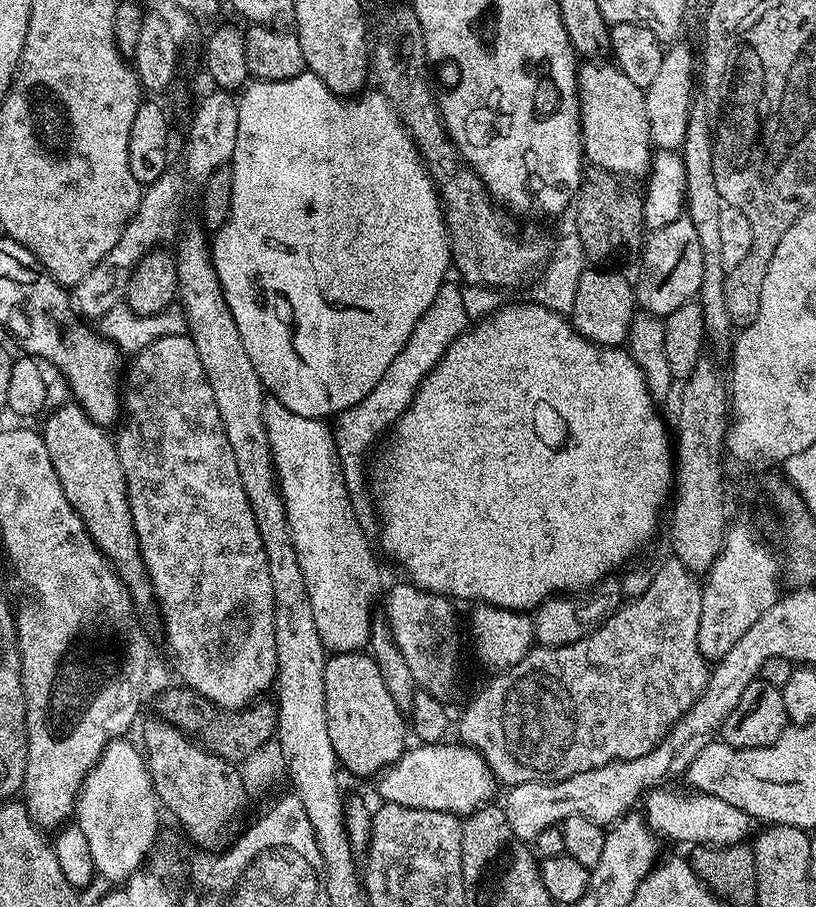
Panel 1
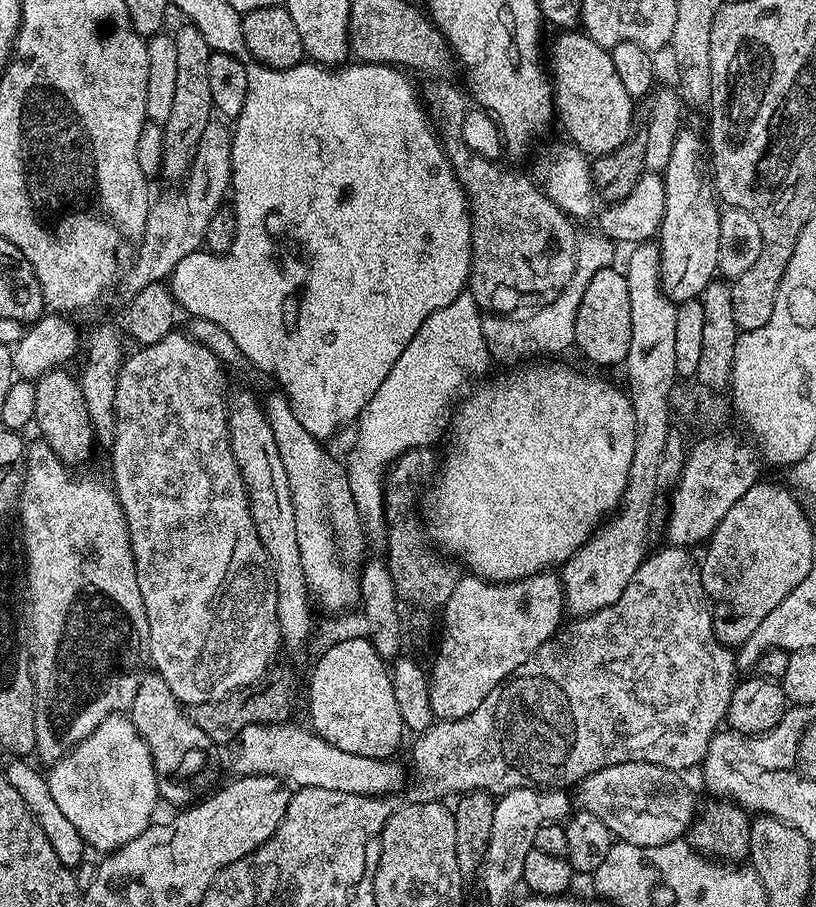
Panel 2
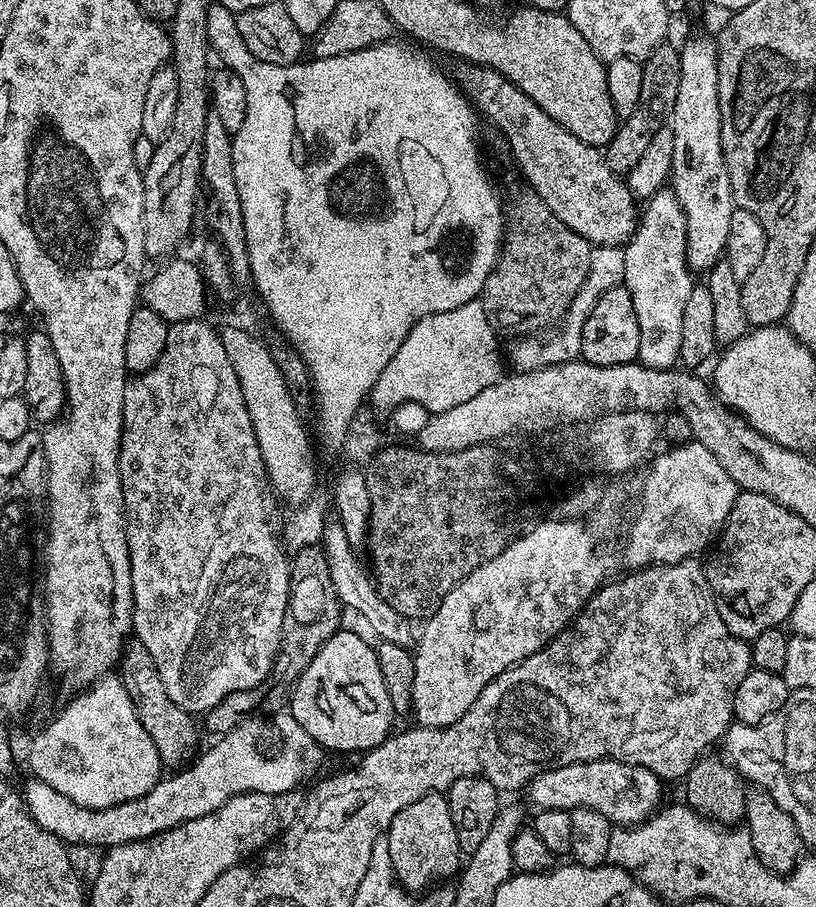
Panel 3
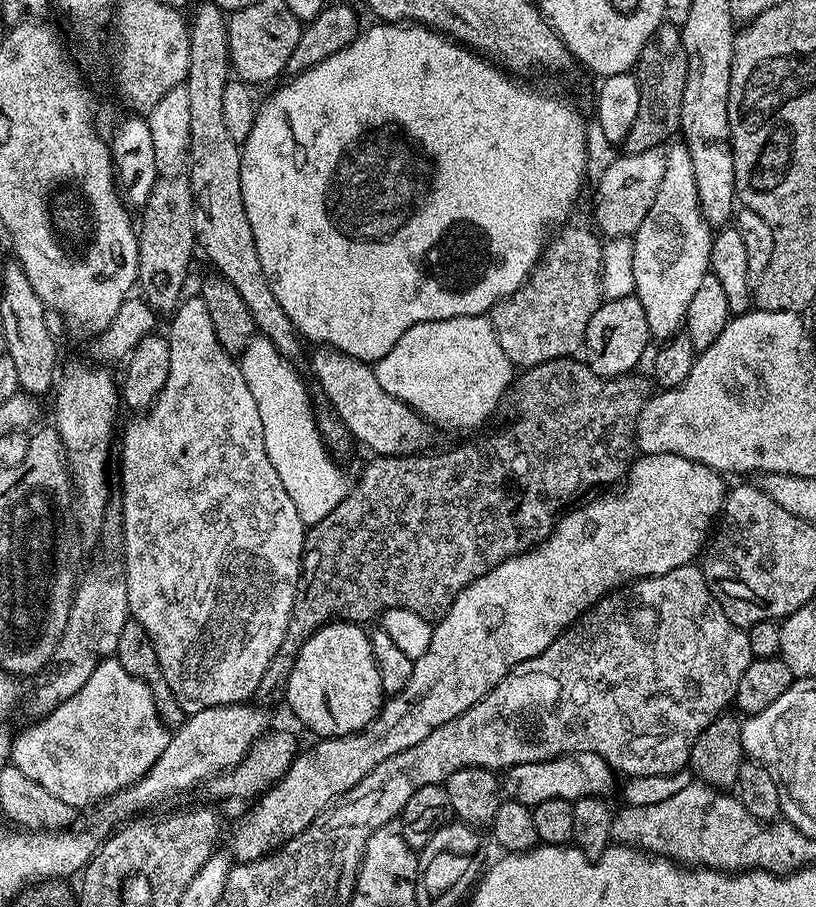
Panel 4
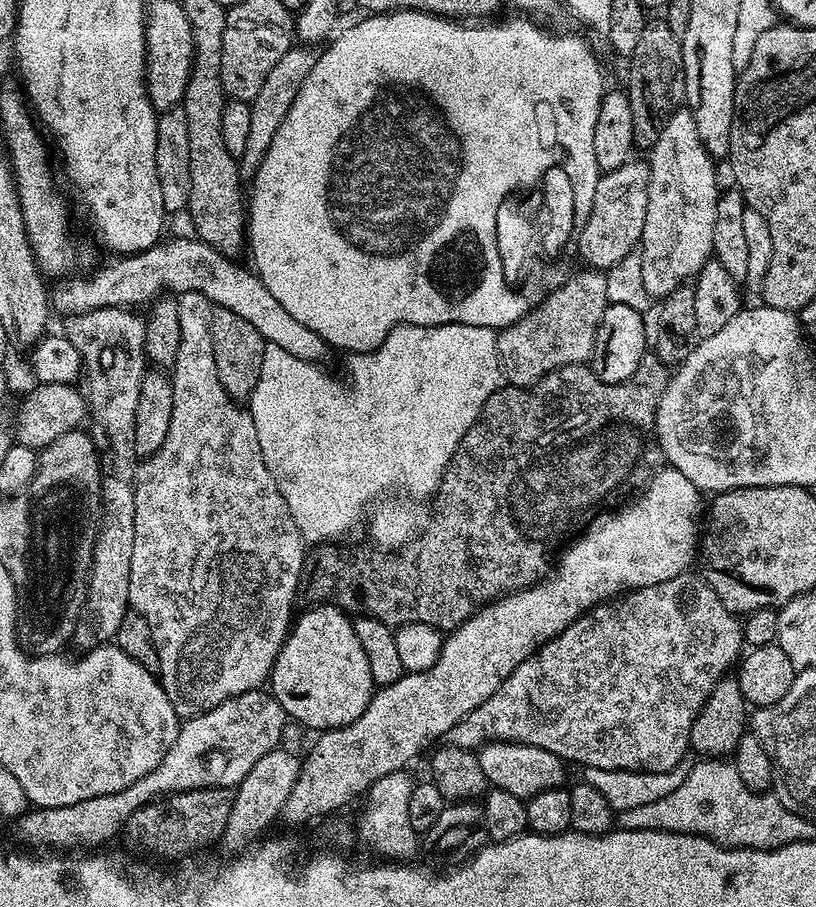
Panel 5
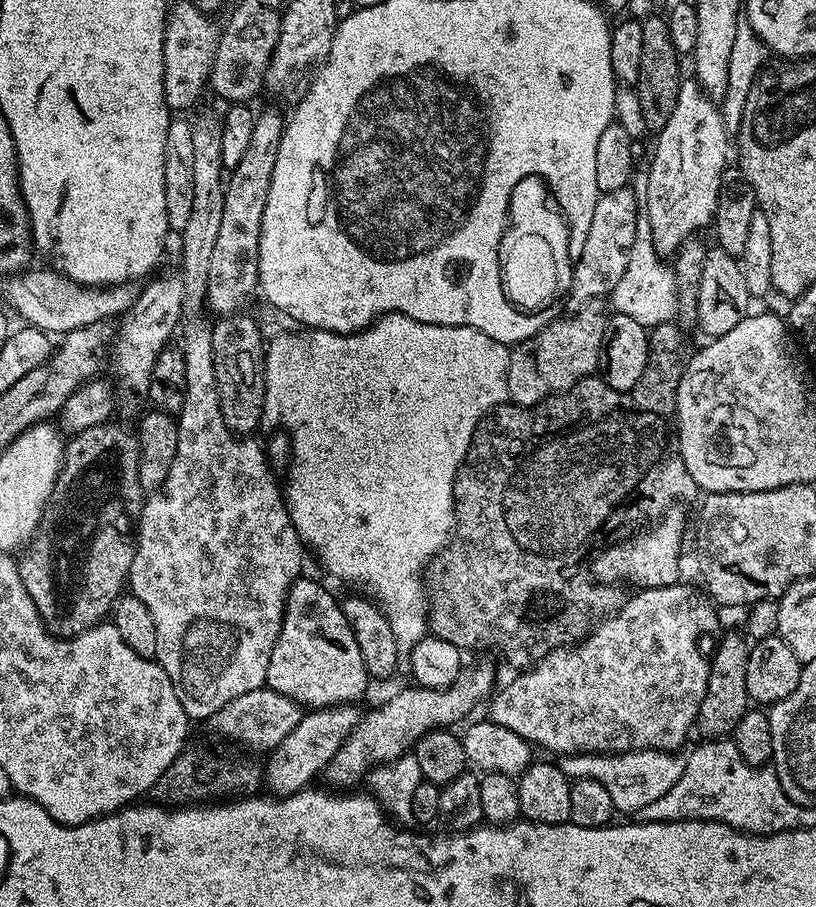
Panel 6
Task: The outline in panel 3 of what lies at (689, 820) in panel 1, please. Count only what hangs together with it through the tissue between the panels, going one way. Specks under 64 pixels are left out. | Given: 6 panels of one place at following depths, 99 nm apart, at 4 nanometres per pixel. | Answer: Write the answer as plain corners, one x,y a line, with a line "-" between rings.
591,760
590,762
574,762
570,766
562,766
538,774
527,784
528,800
541,808
589,808
598,810
598,814
606,814
606,818
613,826
635,826
649,820
661,807
660,799
664,796
665,785
659,776
654,775
646,766
627,764
621,760

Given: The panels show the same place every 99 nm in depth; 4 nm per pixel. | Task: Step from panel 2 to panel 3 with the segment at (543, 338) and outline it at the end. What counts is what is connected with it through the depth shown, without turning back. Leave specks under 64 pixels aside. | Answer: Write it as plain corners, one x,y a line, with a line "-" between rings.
605,244
593,247
590,254
590,266
582,286
570,302
568,312
565,313
562,323
559,325
560,335
554,337
549,344
543,344
540,340
528,336
520,340
506,350
506,360
511,364
512,372
533,372
545,368
548,365
563,364
566,361
575,360
581,352
581,331
586,326
586,318
590,318
590,310
606,294
606,290
619,288
624,282
626,270
626,258
624,249
620,246
606,246

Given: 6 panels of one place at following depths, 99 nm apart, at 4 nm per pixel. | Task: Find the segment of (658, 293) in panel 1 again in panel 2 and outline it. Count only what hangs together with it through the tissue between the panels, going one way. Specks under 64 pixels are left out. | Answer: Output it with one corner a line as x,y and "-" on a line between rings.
681,127
670,162
663,170
666,210
660,223
660,288
674,302
695,300
718,276
718,222
721,205
706,175
706,140
694,129

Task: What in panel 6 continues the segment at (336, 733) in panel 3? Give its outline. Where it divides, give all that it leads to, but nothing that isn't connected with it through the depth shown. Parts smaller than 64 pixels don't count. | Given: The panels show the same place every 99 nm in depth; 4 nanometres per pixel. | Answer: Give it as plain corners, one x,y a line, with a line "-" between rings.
296,579
288,591
282,630
274,646
274,654
270,654
267,687
308,710
338,708
342,704
355,705
356,699
370,685
370,677
362,662
362,654
358,651
358,642
354,642
350,622
346,622
346,614
342,614
339,599
335,600
318,581
304,579

